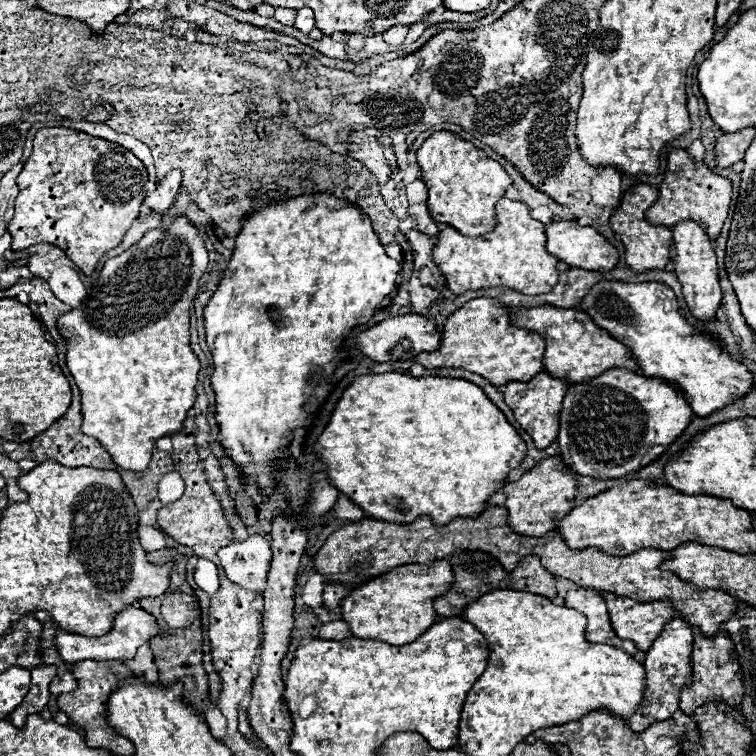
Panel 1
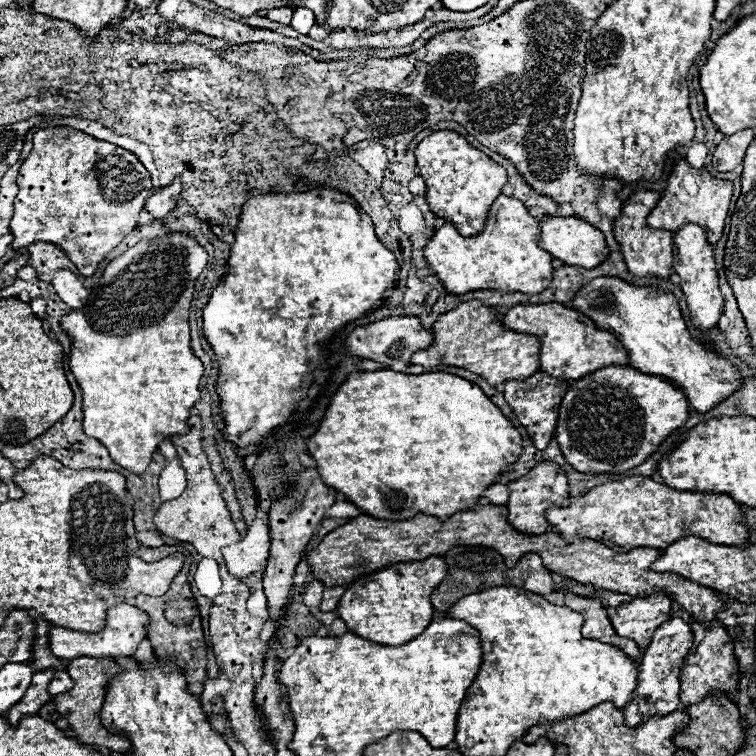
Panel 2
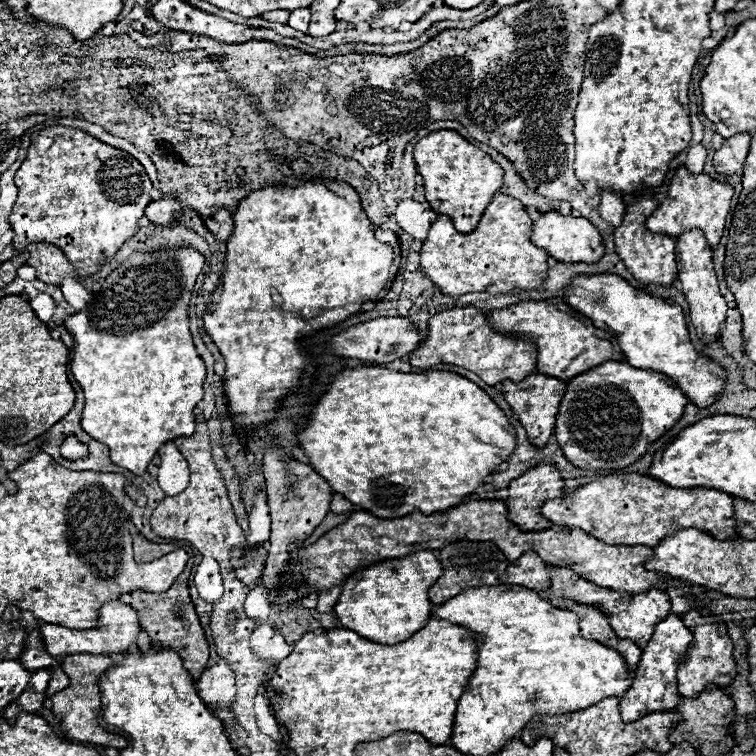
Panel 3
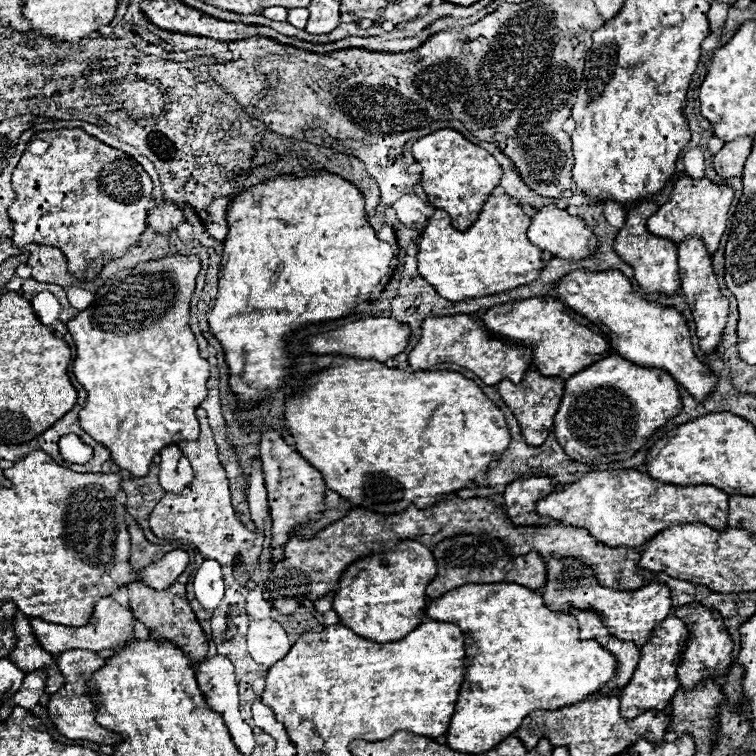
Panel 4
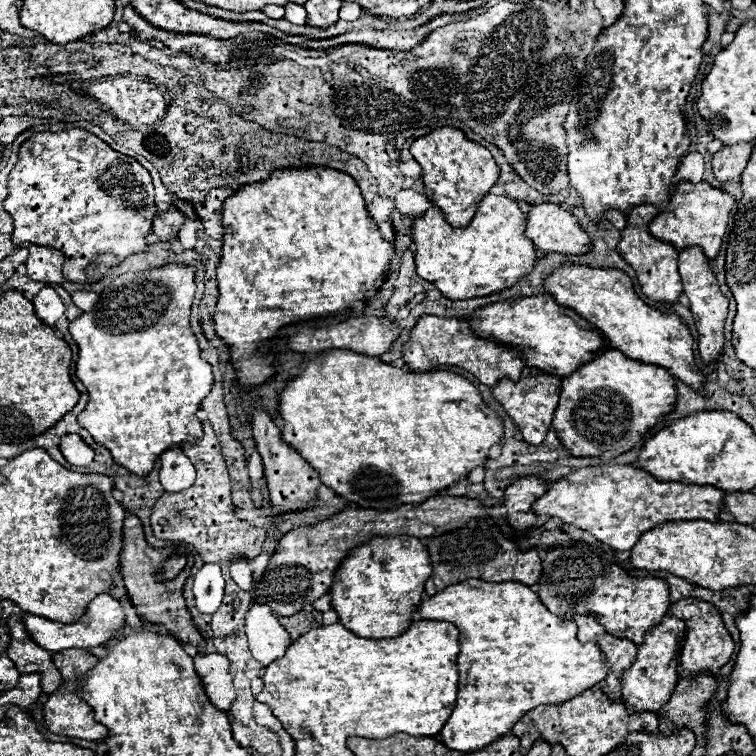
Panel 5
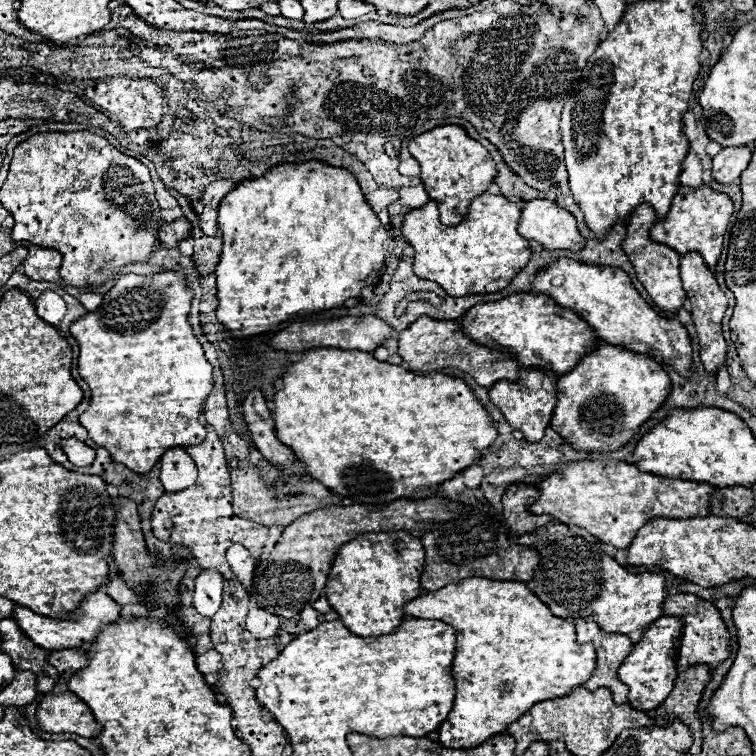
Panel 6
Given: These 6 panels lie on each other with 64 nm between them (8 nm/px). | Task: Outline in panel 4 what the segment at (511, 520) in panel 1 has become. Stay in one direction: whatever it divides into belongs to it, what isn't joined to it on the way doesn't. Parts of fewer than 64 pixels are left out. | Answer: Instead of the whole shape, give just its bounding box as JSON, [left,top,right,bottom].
[504,474,558,526]

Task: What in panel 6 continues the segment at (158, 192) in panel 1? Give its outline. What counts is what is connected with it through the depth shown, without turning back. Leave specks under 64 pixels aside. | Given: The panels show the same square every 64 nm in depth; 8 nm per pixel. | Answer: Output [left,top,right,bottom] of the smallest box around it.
[158,218,192,248]

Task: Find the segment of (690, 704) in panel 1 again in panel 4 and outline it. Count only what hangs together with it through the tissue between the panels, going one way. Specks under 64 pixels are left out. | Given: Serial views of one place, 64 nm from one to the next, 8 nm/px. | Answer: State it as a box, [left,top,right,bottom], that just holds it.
[674,602,734,688]

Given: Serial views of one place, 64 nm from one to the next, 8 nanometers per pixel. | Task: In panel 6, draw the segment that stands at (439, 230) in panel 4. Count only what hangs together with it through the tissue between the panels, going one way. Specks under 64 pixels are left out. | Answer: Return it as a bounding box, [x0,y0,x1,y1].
[400,194,532,296]

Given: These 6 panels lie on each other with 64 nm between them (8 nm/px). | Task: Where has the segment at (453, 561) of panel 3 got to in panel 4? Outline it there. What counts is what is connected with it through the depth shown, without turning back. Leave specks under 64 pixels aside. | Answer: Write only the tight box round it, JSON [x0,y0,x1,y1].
[426,534,544,598]

